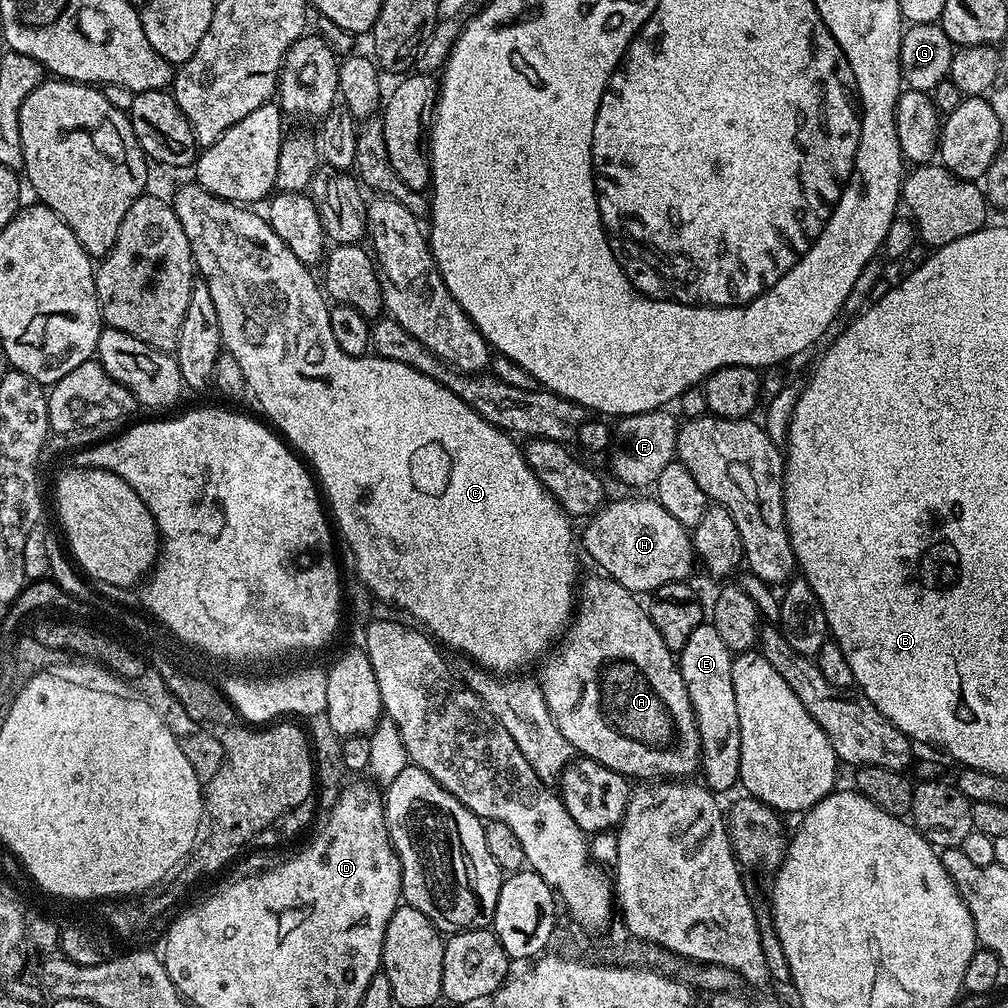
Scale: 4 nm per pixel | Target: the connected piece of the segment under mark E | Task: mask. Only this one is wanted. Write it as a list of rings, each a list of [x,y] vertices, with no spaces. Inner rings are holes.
[[[701,622],[686,638],[686,646],[678,654],[678,670],[684,679],[692,713],[696,716],[696,730],[700,740],[699,771],[716,792],[728,792],[737,787],[740,778],[740,727],[738,706],[734,702],[732,661],[734,653],[722,642],[722,634],[710,622]]]

